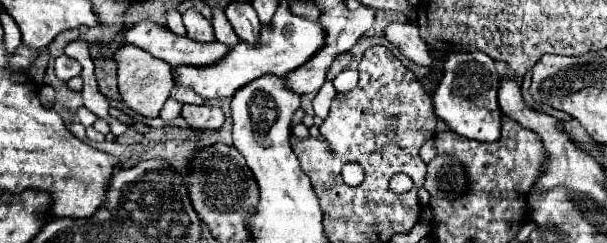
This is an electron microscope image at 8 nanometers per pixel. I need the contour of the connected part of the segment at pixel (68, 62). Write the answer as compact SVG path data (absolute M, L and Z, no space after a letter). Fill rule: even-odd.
M60 55L60 57L56 59L54 71L56 71L56 77L58 77L58 79L68 81L68 79L72 79L72 77L78 77L80 71L82 71L82 67L80 67L80 63L78 63L76 59L70 59L70 57L66 57L66 55Z

